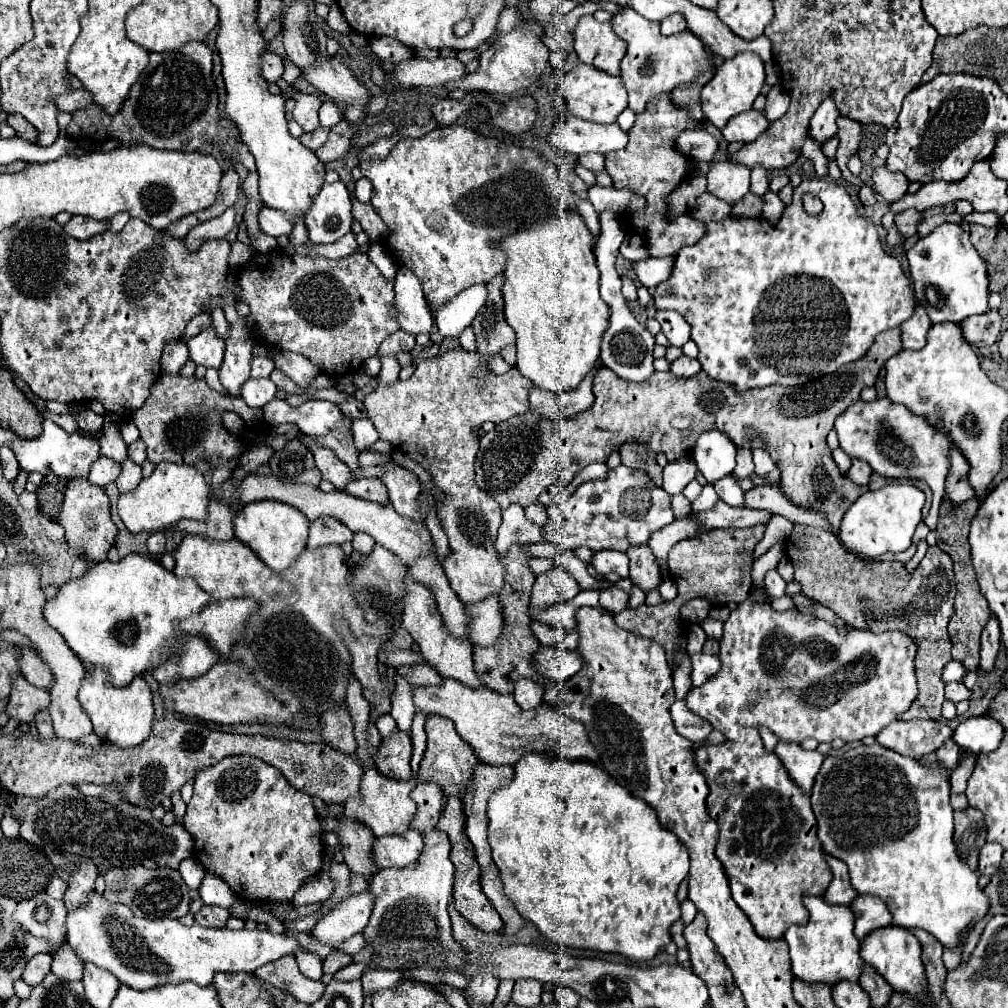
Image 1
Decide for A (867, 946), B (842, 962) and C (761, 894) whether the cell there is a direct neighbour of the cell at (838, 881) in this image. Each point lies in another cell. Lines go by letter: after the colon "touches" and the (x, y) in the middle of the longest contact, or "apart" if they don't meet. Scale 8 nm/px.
A: apart
B: touches (832, 903)
C: touches (831, 872)

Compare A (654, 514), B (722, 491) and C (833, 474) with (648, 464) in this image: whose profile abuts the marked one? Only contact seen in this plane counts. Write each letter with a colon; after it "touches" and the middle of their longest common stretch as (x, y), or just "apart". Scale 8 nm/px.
A: touches (645, 474)
B: apart
C: touches (640, 443)

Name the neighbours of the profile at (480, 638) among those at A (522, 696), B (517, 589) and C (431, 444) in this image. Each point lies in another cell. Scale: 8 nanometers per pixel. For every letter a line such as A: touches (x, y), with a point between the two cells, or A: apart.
A: apart
B: touches (502, 628)
C: touches (482, 600)

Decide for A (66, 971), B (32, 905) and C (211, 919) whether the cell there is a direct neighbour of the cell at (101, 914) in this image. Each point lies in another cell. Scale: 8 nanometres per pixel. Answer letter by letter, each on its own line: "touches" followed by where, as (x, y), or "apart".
A: touches (75, 952)
B: touches (65, 927)
C: touches (210, 926)

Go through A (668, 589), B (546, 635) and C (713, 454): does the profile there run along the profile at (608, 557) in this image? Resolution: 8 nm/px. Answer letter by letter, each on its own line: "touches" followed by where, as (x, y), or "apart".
A: apart
B: apart
C: apart

